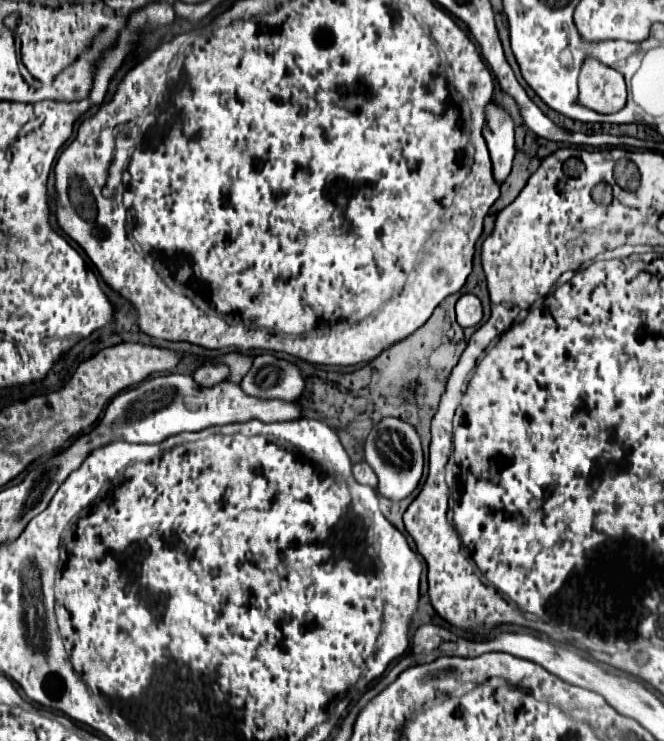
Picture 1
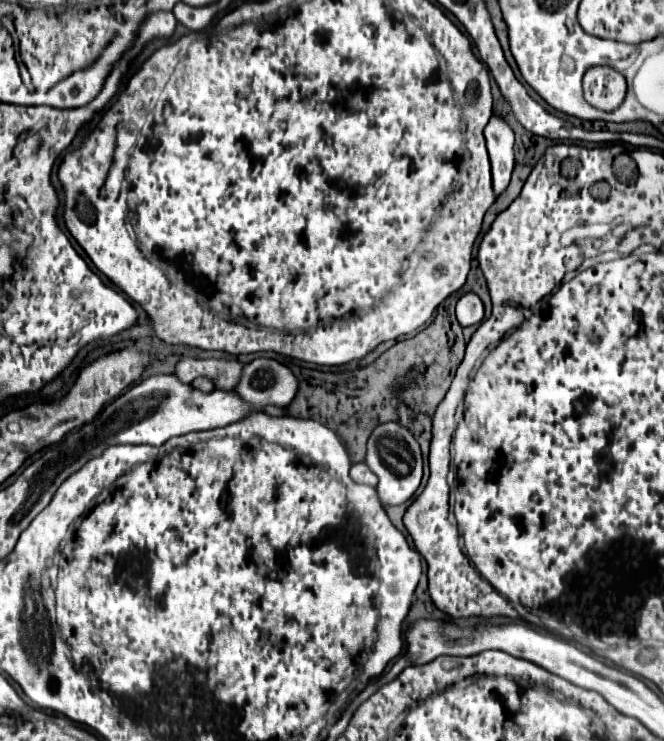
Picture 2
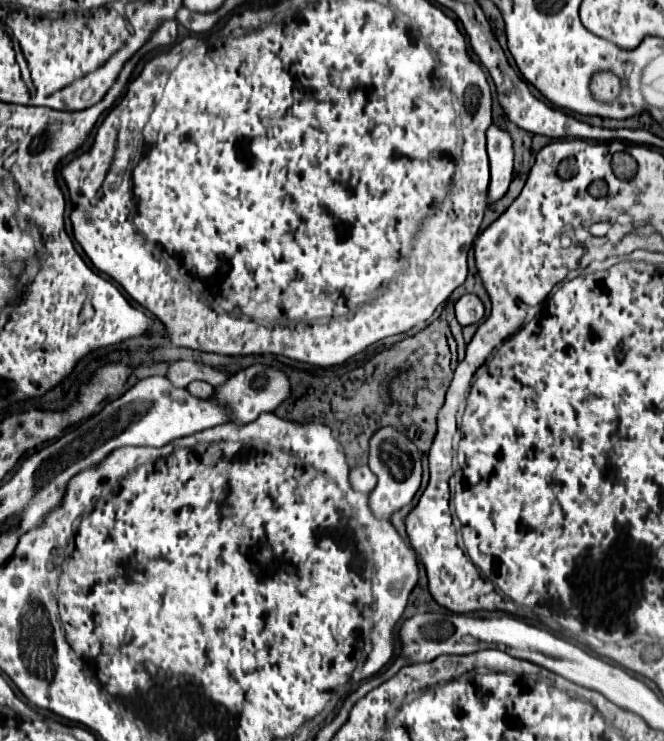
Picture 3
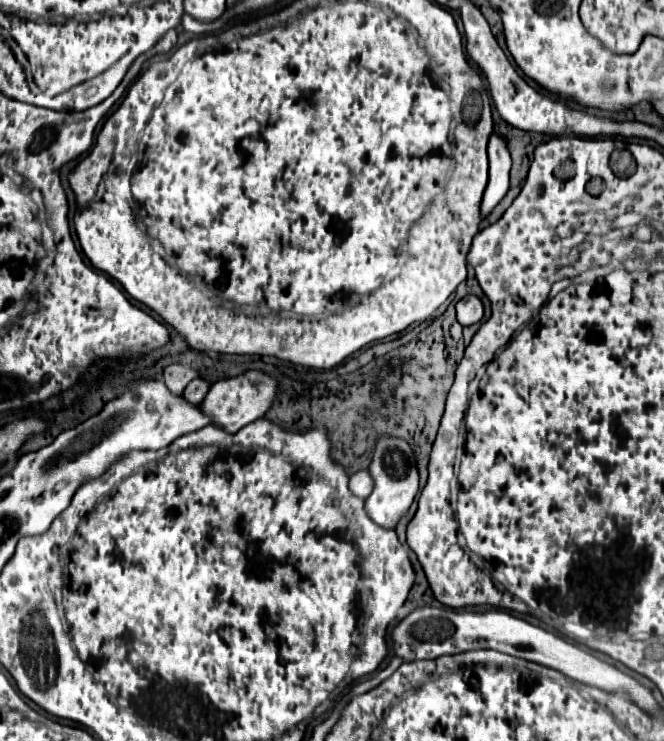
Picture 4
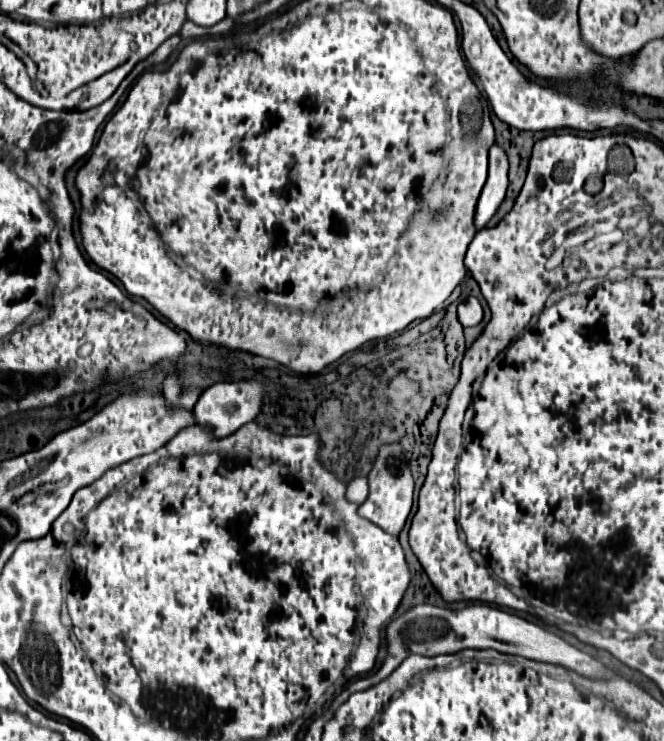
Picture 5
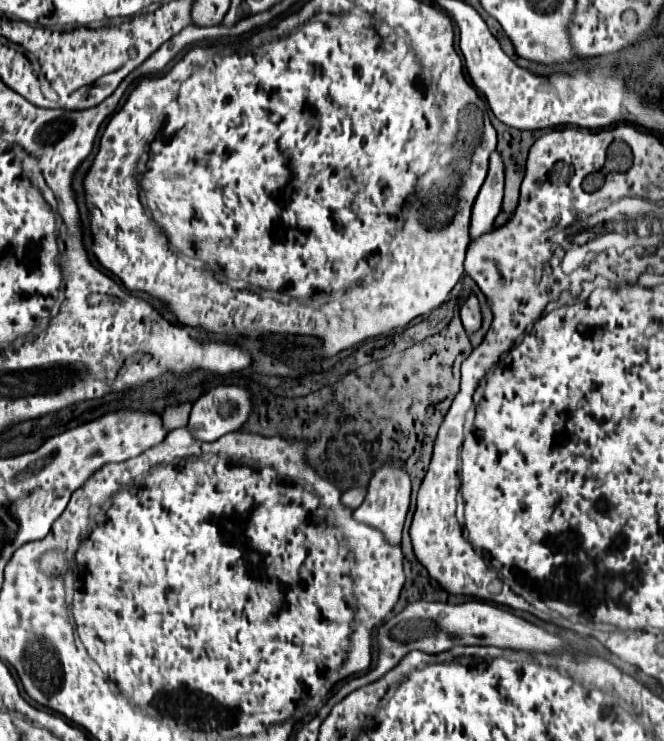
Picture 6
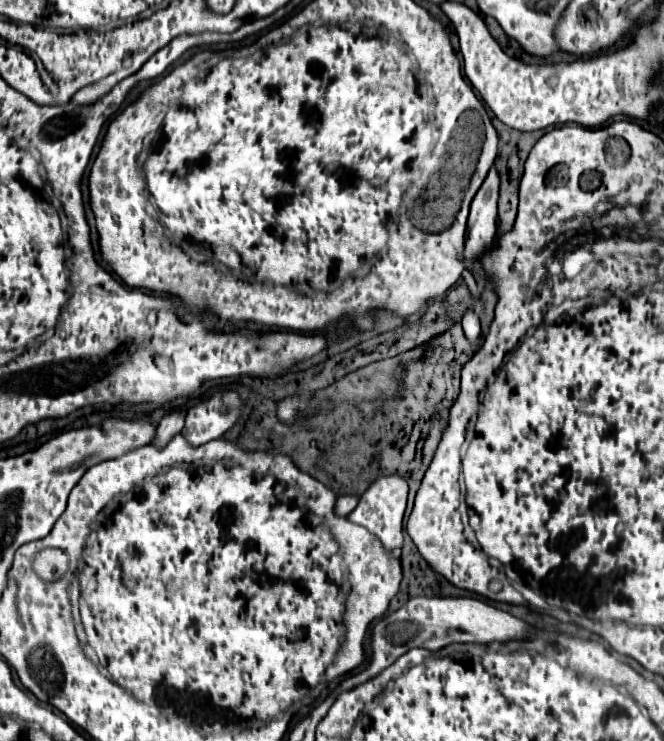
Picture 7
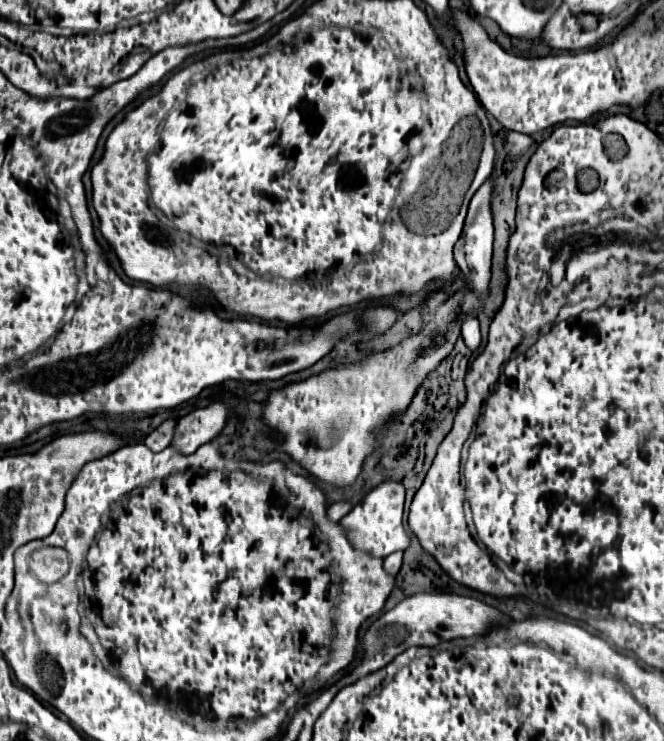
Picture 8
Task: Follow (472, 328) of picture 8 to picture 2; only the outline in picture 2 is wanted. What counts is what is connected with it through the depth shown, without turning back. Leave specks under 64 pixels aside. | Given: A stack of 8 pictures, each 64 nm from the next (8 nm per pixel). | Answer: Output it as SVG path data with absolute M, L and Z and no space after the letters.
M464 294L456 304L456 318L460 326L472 326L482 322L484 318L484 304L476 294Z

